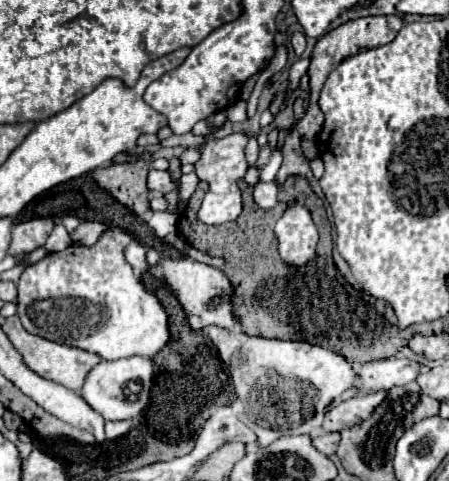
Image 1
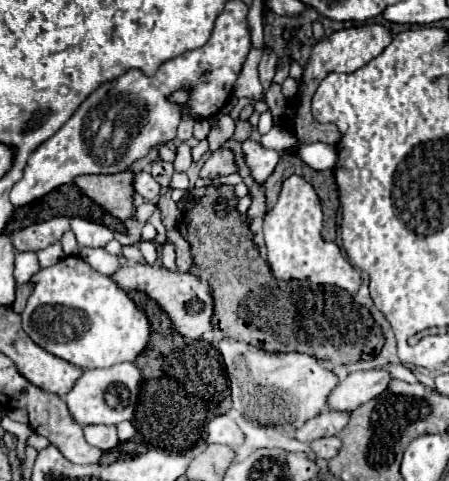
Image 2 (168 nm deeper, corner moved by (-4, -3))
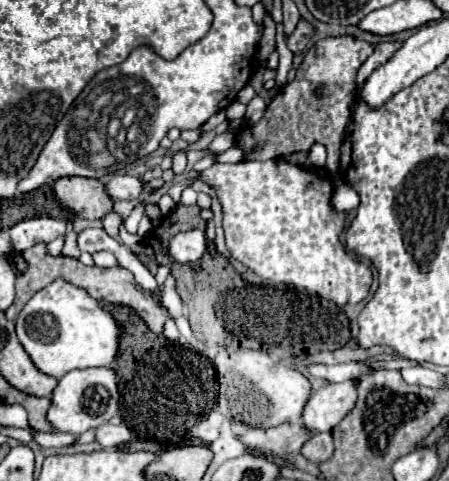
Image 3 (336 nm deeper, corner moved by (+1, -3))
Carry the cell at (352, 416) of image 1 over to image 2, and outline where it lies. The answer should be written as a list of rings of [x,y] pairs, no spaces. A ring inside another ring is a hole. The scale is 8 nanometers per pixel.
[[[321,412],[305,422],[305,426],[297,432],[297,438],[313,442],[323,436],[337,436],[345,428],[345,422],[349,422],[349,412]]]

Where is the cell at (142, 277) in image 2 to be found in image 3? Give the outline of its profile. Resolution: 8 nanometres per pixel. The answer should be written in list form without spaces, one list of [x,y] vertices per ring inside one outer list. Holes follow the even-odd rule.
[[[36,244],[36,248],[28,248],[22,252],[22,258],[26,262],[26,270],[24,274],[16,276],[16,300],[14,304],[6,310],[6,318],[8,320],[16,320],[16,316],[20,314],[22,306],[44,286],[48,286],[50,282],[54,282],[56,278],[64,278],[66,282],[70,282],[72,286],[80,286],[84,290],[88,290],[88,294],[92,294],[92,298],[96,298],[98,302],[106,302],[106,304],[120,304],[120,306],[128,306],[130,310],[134,310],[144,322],[146,326],[160,334],[162,326],[166,322],[166,308],[154,304],[152,296],[148,292],[144,292],[136,282],[132,272],[128,272],[126,268],[114,266],[114,268],[98,268],[98,266],[84,266],[78,258],[70,258],[70,256],[50,256],[44,244]]]

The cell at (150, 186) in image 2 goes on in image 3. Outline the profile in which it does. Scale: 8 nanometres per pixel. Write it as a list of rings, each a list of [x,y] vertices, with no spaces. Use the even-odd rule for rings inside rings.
[[[112,176],[106,186],[104,186],[106,194],[112,200],[138,200],[142,194],[142,182],[134,176]]]

